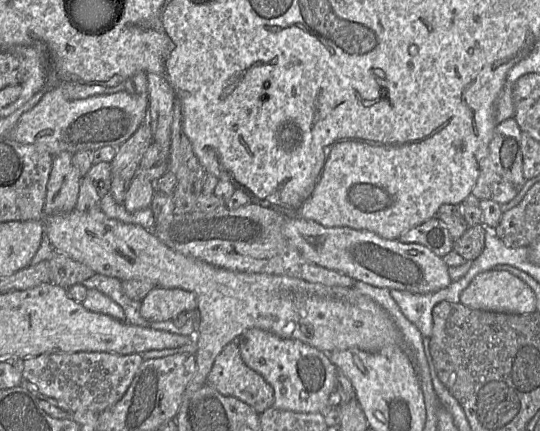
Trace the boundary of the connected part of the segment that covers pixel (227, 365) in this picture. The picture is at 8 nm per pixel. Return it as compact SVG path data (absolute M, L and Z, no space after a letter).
M236 342L228 343L216 357L207 383L224 396L235 397L258 414L274 405L274 390L243 361Z

